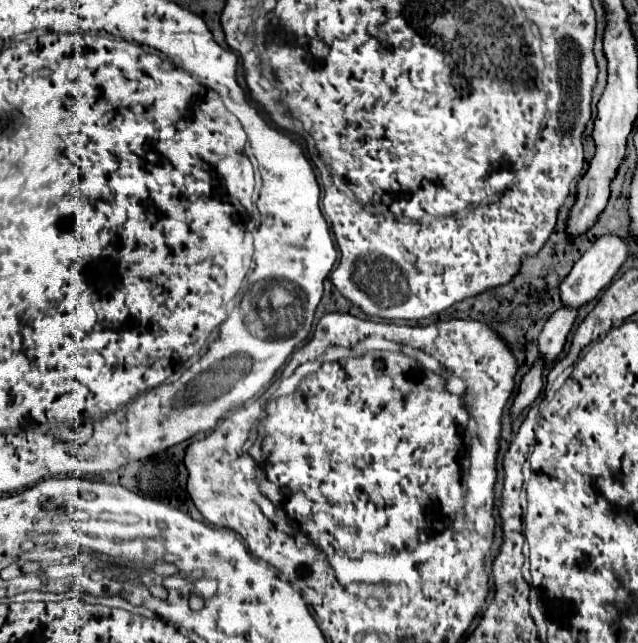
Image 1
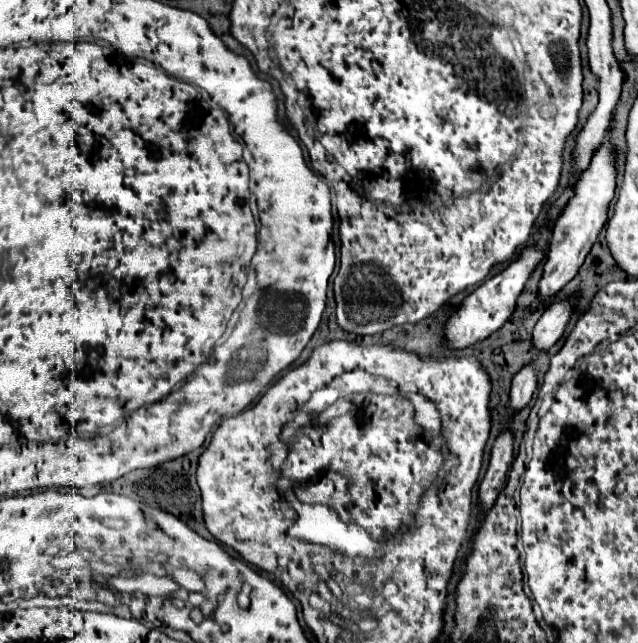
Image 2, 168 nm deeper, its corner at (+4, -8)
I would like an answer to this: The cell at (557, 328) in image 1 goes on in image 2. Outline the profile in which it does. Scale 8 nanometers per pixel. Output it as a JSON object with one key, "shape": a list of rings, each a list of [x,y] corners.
{"shape":[[[528,362],[528,364],[512,378],[512,392],[510,392],[512,412],[522,410],[522,408],[530,402],[534,390],[536,390],[536,370],[534,370],[532,364]]]}

